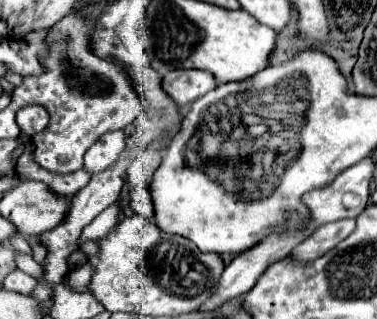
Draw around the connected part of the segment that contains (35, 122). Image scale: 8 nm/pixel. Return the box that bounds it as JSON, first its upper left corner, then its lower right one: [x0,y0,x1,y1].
[17,105,49,139]

